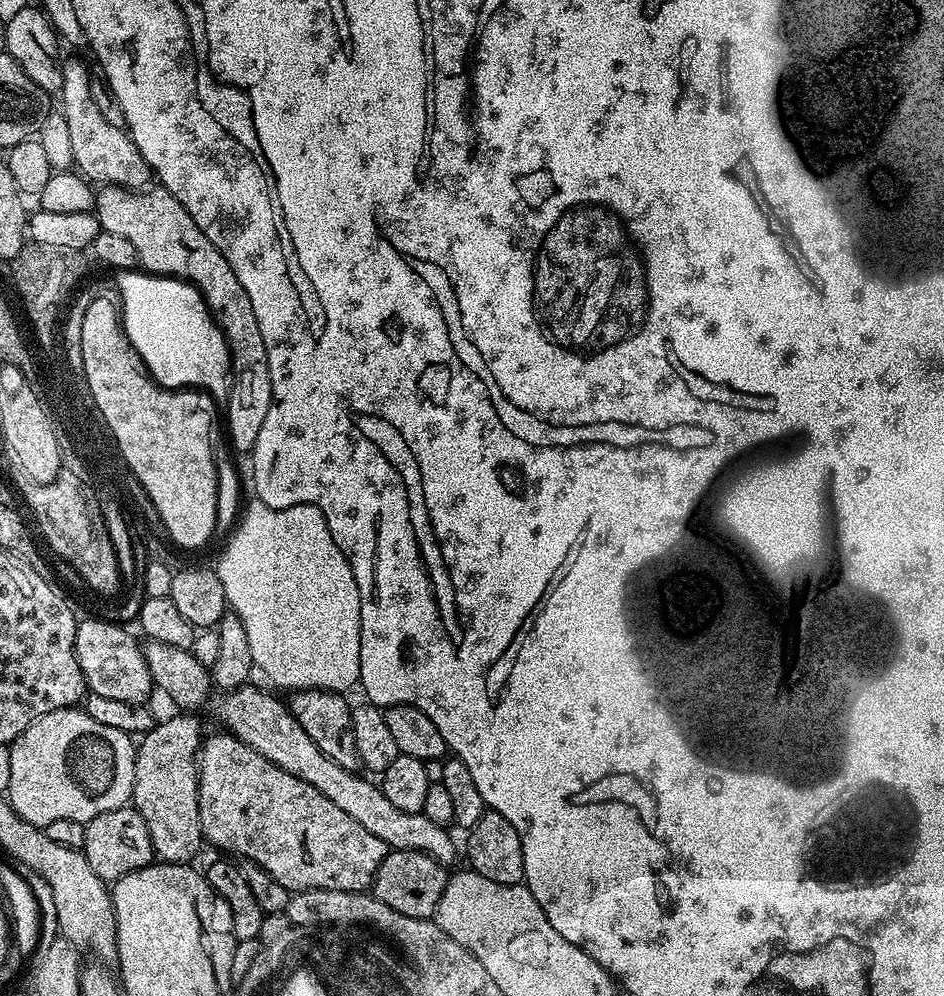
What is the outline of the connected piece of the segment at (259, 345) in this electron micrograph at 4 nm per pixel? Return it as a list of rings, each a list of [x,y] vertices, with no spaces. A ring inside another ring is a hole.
[[[104,186],[95,193],[94,215],[100,223],[101,232],[119,234],[132,243],[138,250],[139,267],[149,274],[166,276],[184,281],[200,292],[212,321],[220,328],[225,342],[228,343],[228,359],[230,361],[230,387],[228,390],[228,436],[238,451],[251,453],[254,442],[258,442],[258,430],[262,430],[262,422],[266,422],[266,414],[272,405],[272,387],[270,386],[270,366],[266,362],[266,344],[262,338],[262,330],[258,330],[258,318],[254,318],[254,306],[250,306],[250,298],[246,298],[246,290],[242,290],[242,282],[230,270],[230,262],[198,230],[194,218],[186,214],[182,202],[178,202],[164,188],[149,187],[147,190],[129,190]]]

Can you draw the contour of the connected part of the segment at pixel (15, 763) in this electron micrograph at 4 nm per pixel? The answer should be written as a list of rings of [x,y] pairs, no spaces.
[[[83,707],[42,714],[42,718],[38,718],[17,740],[12,741],[10,747],[10,786],[6,799],[21,819],[35,824],[39,829],[62,818],[87,824],[98,814],[125,807],[132,799],[137,750],[133,737],[111,726],[102,726],[97,719],[90,718]]]

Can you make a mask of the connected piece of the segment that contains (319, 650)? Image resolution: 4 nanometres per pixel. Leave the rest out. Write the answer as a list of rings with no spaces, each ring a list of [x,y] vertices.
[[[255,498],[249,500],[249,504],[247,501],[243,505],[242,515],[227,537],[227,539],[229,538],[228,545],[225,546],[220,561],[214,564],[214,571],[216,577],[222,582],[227,607],[240,619],[246,630],[246,642],[250,642],[253,665],[259,671],[261,668],[265,678],[280,688],[347,693],[347,688],[351,684],[355,685],[360,679],[360,595],[358,594],[358,582],[354,582],[354,574],[346,553],[334,542],[334,538],[330,534],[330,526],[326,522],[322,510],[309,504],[299,504],[289,508],[271,508]]]

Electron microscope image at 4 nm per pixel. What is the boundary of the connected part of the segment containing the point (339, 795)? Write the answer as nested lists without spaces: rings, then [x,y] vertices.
[[[245,686],[243,688],[233,688],[220,700],[216,712],[220,715],[220,720],[225,724],[227,731],[234,735],[250,750],[262,754],[274,766],[286,770],[286,774],[294,774],[302,782],[314,786],[318,794],[326,794],[338,810],[345,814],[350,814],[358,826],[370,830],[374,838],[382,838],[382,842],[389,850],[397,852],[425,852],[427,856],[433,856],[439,864],[451,865],[451,860],[456,856],[456,848],[452,845],[449,829],[434,826],[430,818],[423,814],[406,814],[391,805],[386,799],[386,794],[382,794],[379,783],[363,780],[363,775],[346,770],[338,766],[318,746],[314,746],[314,741],[310,739],[310,734],[298,726],[298,722],[292,717],[288,710],[287,703],[283,699],[275,700],[268,692],[263,692],[260,688]]]

